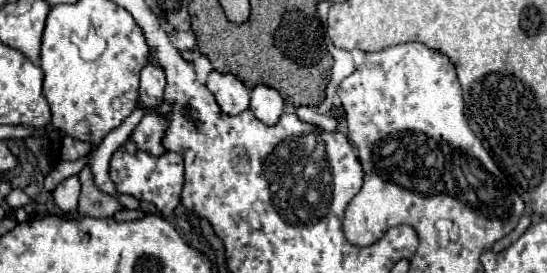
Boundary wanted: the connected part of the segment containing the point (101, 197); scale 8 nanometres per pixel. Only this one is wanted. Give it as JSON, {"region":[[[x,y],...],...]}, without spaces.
{"region":[[[84,167],[78,177],[82,185],[78,211],[82,217],[112,217],[116,211],[122,209],[120,201],[114,195],[108,195],[94,185],[94,177],[88,167]]]}

